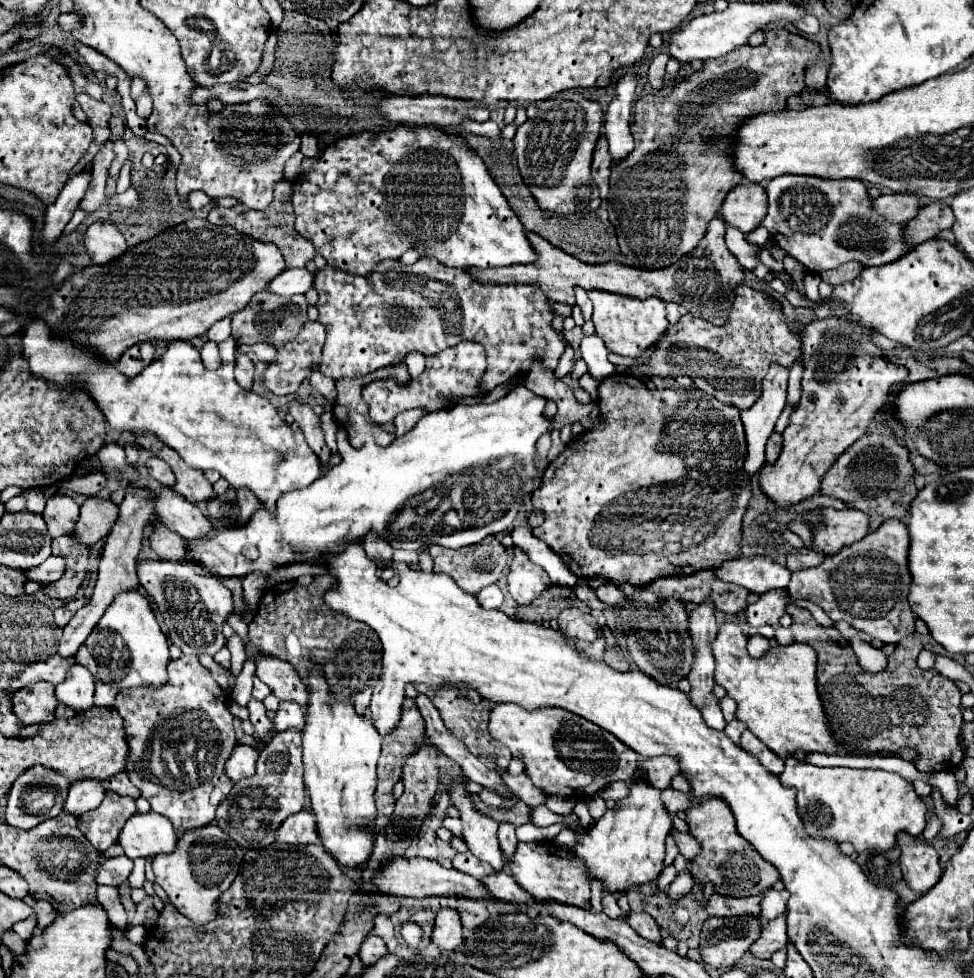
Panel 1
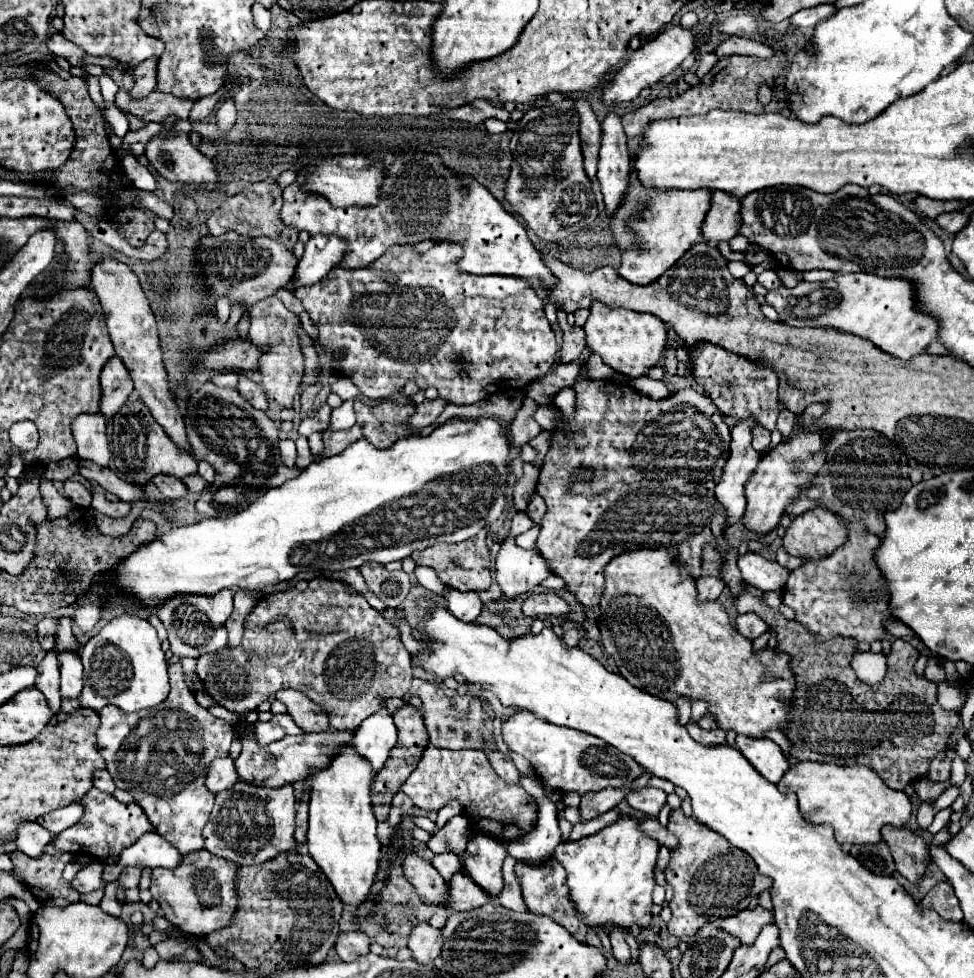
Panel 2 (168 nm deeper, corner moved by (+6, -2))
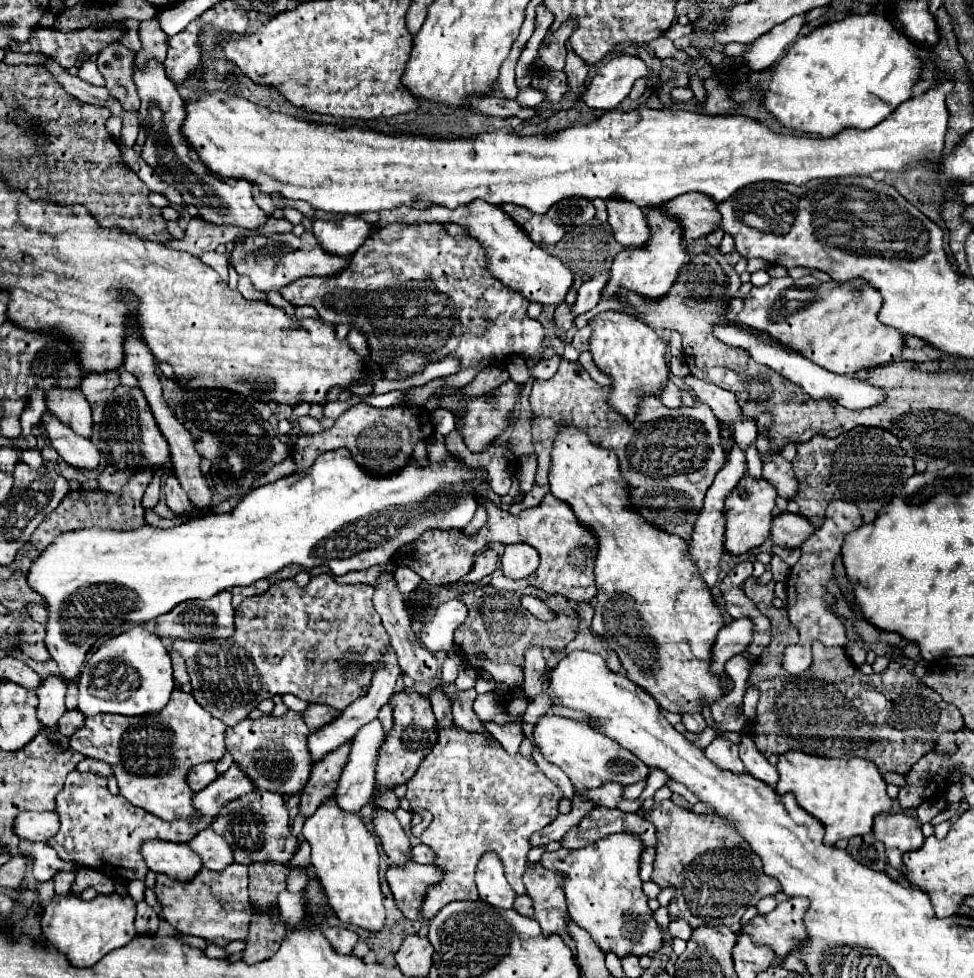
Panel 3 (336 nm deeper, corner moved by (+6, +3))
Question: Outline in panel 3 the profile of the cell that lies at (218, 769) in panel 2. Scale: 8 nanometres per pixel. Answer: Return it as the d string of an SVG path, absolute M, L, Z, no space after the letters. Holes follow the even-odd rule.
M201 763L197 767L193 767L187 775L189 779L189 787L199 793L201 789L205 789L213 779L217 779L219 773L217 773L217 763Z

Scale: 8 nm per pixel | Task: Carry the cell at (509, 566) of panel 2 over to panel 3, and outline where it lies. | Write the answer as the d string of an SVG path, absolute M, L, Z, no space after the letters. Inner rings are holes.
M527 543L507 545L505 553L501 555L501 569L503 575L509 579L523 579L535 573L539 567L539 555Z

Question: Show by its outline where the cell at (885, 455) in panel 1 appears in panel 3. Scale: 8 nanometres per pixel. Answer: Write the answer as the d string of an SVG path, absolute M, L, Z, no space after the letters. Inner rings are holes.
M853 427L835 439L815 435L809 443L799 443L793 471L799 483L793 501L801 507L801 515L805 515L815 527L823 523L825 509L833 499L853 501L861 509L863 521L871 523L893 497L901 495L905 479L915 473L913 459L903 451L899 439L877 427Z

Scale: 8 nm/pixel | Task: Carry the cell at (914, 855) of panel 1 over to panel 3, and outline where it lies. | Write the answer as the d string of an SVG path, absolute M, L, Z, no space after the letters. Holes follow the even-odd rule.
M883 813L875 817L873 835L881 843L885 843L889 865L895 869L903 869L903 855L907 851L915 851L923 845L925 837L921 833L921 823L915 817L905 813Z

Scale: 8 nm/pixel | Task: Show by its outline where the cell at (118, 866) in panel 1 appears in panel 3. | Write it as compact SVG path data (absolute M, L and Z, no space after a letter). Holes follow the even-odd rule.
M61 871L61 873L55 877L55 893L57 893L57 895L69 895L73 883L75 883L75 873Z

